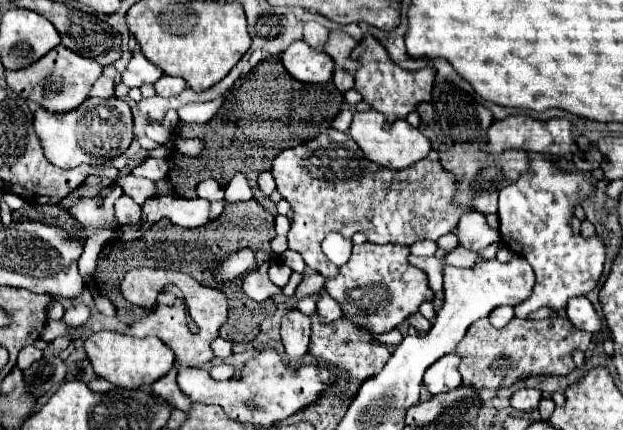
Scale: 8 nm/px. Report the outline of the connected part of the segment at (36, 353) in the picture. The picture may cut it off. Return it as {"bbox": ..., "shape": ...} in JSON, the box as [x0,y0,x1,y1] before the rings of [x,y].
{"bbox":[19,347,43,369],"shape":[[[25,347],[19,353],[19,367],[21,369],[27,369],[33,361],[37,361],[41,357],[43,357],[43,351],[41,349],[37,349],[37,347]]]}

